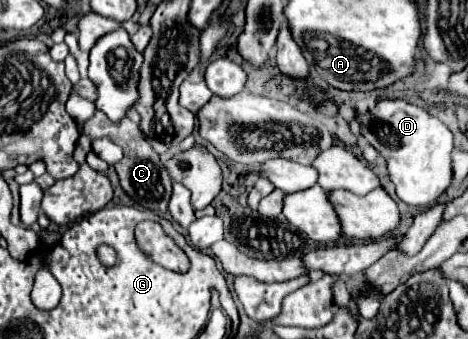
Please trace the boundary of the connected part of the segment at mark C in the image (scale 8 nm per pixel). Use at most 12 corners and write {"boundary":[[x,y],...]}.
{"boundary":[[104,112],[82,124],[124,148],[116,164],[136,204],[166,214],[172,180],[138,124]]}

